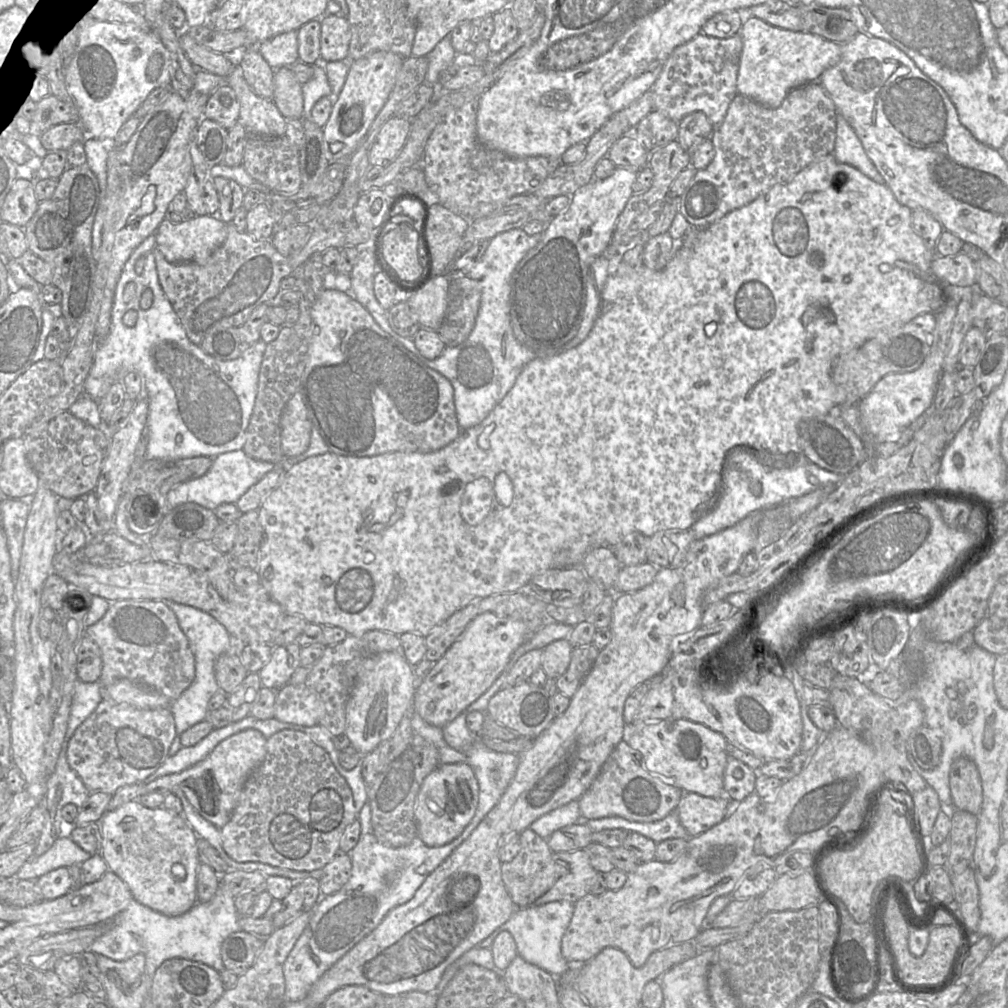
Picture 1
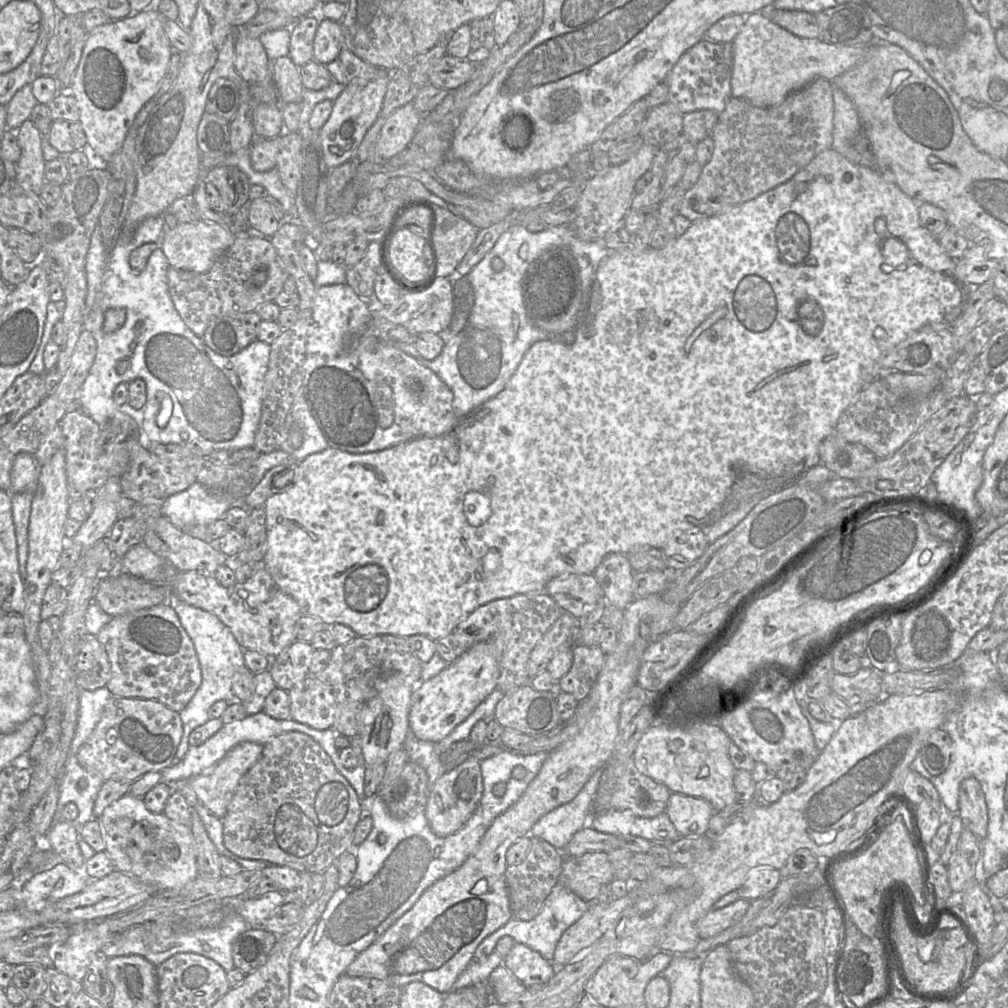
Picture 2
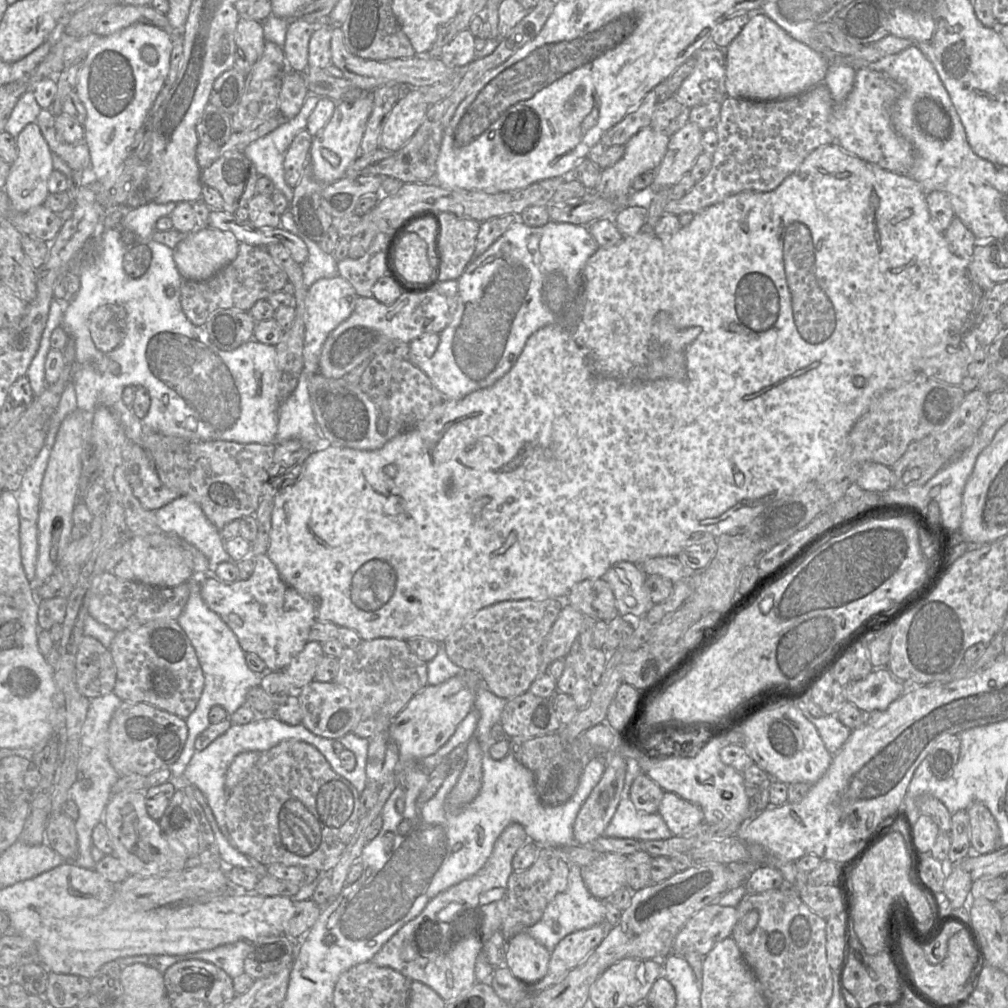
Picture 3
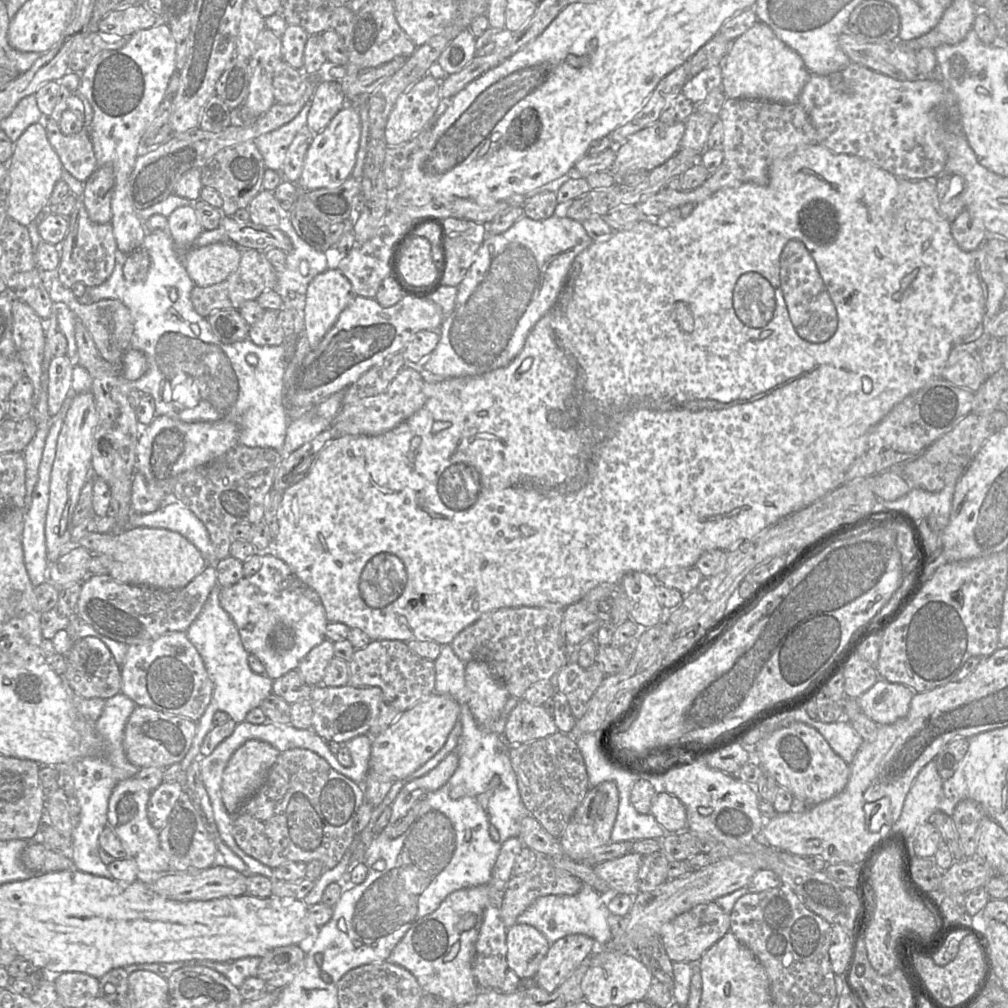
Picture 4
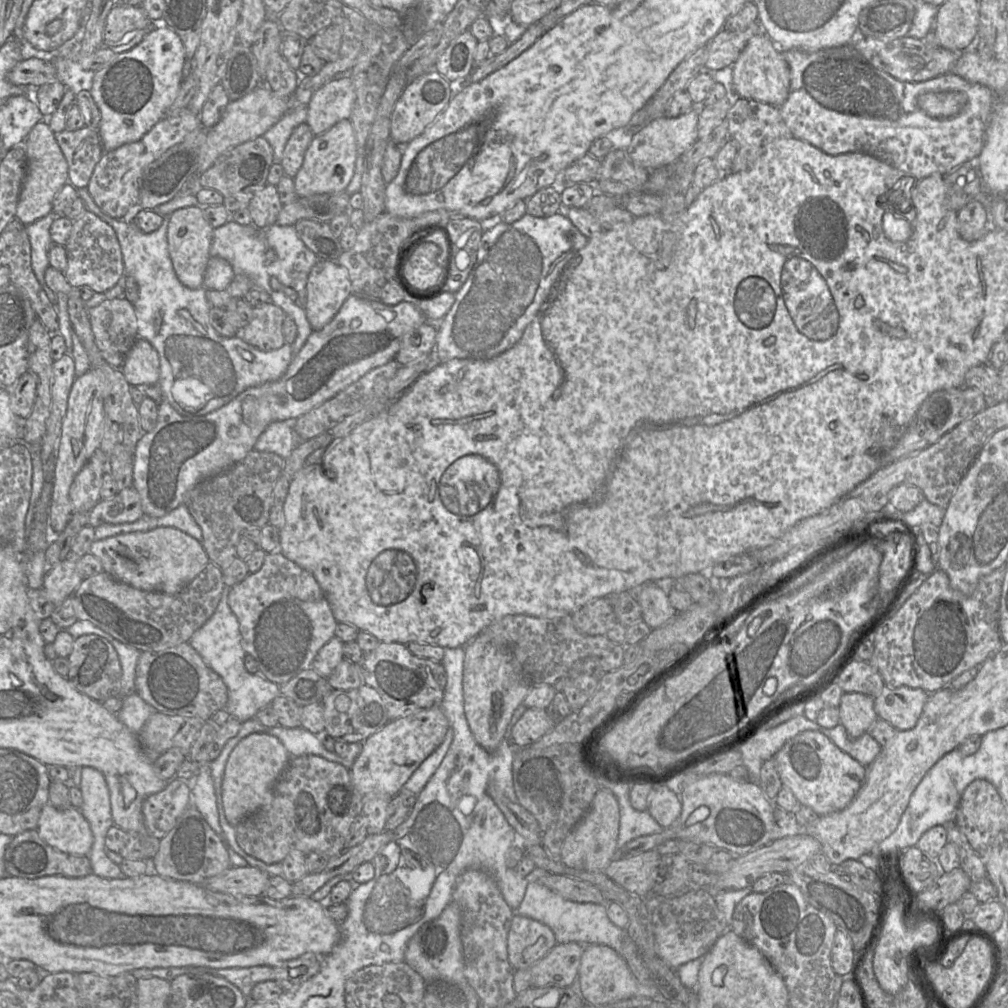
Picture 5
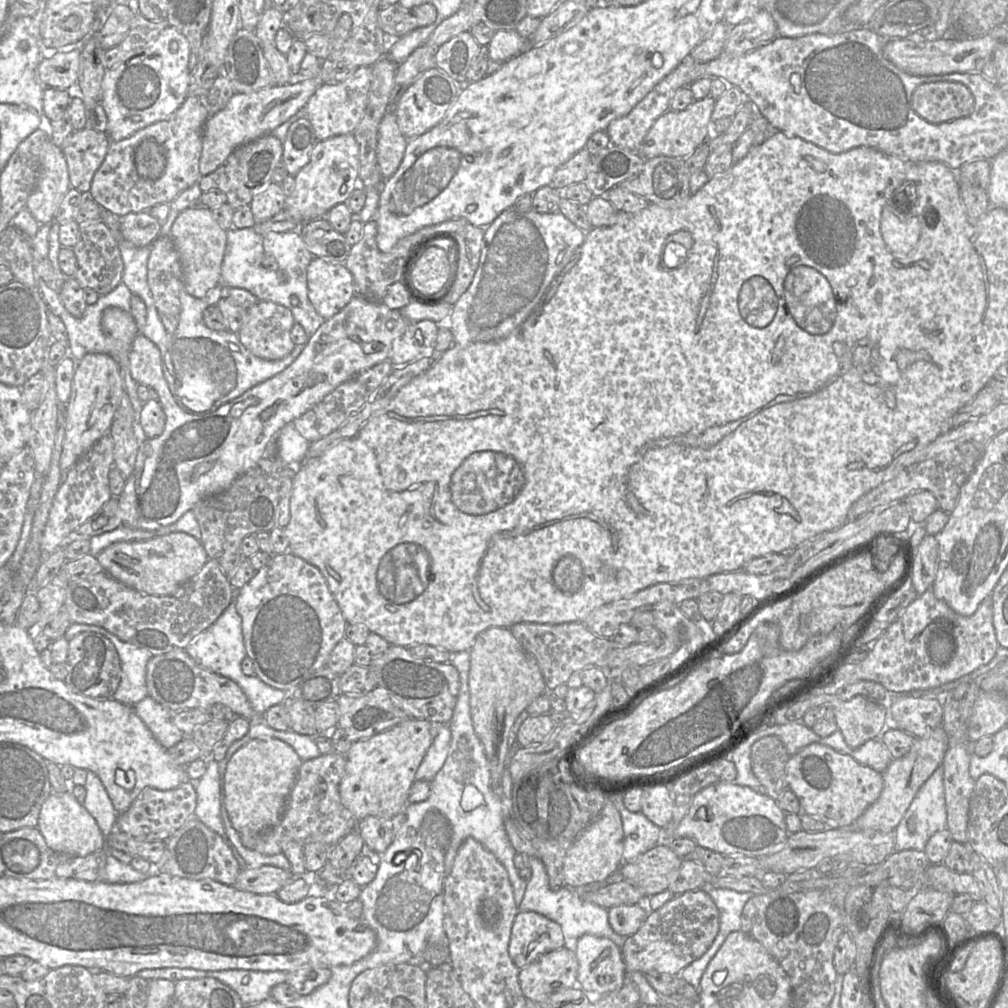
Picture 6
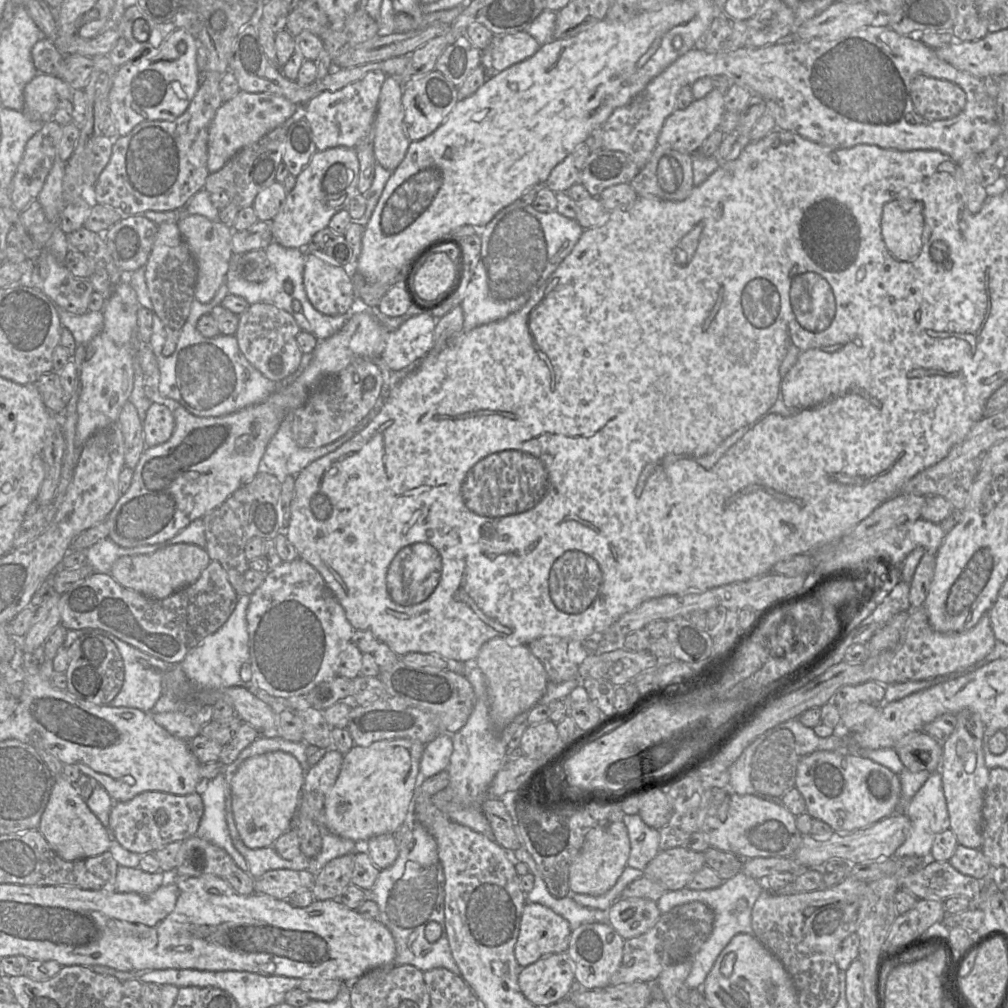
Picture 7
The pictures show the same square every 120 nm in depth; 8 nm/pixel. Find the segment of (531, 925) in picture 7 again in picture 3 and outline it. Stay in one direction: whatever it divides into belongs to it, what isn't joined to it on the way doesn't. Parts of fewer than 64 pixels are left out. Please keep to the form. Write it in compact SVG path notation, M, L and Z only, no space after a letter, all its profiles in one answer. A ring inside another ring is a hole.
M519 932L507 941L505 966L520 981L535 984L547 974L550 954L529 934Z

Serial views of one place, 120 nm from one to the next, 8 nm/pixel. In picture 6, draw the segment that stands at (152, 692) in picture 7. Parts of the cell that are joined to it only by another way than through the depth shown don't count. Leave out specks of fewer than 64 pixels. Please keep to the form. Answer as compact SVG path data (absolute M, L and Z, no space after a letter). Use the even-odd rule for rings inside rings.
M72 623L65 633L70 641L82 632L104 635L115 646L121 663L121 681L113 698L115 701L134 707L148 696L146 686L146 666L152 653L134 644L124 642L101 626Z

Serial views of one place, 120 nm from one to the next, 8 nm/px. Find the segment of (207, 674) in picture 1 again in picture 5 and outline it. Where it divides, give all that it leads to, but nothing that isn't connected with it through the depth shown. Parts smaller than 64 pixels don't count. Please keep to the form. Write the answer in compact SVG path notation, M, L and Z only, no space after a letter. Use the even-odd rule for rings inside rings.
M225 585L215 612L202 627L194 632L188 642L205 664L216 672L225 683L228 690L228 701L222 710L227 711L231 717L243 723L253 719L260 709L269 706L273 699L281 693L278 684L267 680L262 675L249 673L244 666L246 653L242 647L239 622L228 605L228 594L231 588Z

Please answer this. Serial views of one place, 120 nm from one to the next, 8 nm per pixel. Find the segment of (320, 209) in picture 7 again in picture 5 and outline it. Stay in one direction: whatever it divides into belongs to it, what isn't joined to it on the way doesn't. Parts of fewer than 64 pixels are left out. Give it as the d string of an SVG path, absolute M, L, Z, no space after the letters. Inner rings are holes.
M350 119L341 120L326 132L314 136L306 150L304 162L293 178L297 196L345 191L354 175L356 158L356 137Z

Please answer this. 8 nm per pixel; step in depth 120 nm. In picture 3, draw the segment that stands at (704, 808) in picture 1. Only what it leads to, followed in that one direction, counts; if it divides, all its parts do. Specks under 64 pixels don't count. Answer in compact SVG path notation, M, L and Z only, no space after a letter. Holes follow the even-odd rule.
M664 792L657 813L673 836L688 835L704 821L704 813L699 806L673 792Z

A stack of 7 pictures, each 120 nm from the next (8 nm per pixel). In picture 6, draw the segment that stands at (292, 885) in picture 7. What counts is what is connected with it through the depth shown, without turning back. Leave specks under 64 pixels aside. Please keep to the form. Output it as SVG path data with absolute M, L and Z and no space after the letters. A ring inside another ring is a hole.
M269 865L257 869L244 868L238 874L233 886L255 894L276 894L294 877L289 871Z

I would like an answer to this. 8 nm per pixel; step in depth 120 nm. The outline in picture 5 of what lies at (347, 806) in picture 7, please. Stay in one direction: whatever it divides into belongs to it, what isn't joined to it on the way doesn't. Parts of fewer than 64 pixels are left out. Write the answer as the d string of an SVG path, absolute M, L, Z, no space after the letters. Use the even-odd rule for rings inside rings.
M441 707L418 710L389 721L384 727L363 741L361 753L349 769L352 785L362 796L383 794L389 798L394 797L420 764L443 742L448 727L448 720Z

